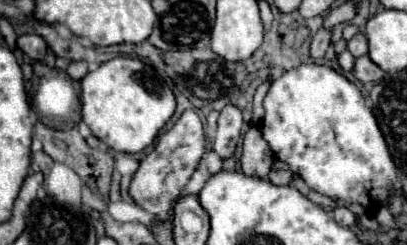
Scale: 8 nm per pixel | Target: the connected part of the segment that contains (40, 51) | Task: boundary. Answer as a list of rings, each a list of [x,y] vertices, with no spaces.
[[[21,35],[17,39],[17,45],[23,53],[27,53],[31,59],[43,59],[47,53],[47,43],[39,35]]]

